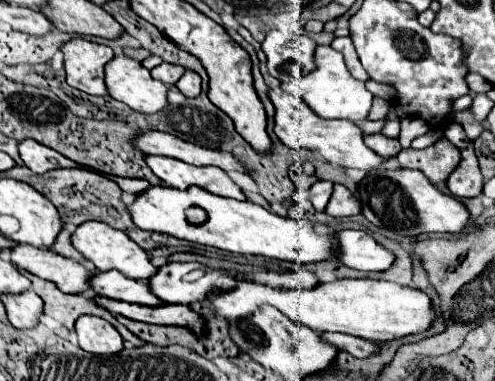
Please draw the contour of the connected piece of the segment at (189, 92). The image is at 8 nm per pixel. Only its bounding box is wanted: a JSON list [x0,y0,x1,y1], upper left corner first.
[177,70,201,98]

